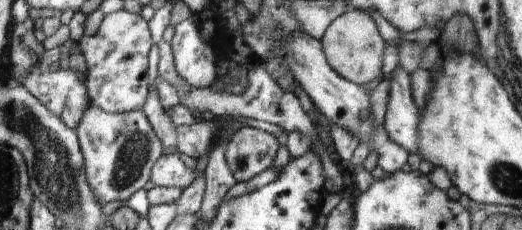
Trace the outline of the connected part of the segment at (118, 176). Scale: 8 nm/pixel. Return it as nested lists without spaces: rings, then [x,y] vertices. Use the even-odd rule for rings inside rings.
[[[90,105],[76,128],[78,140],[85,157],[86,179],[94,195],[102,202],[127,201],[150,180],[154,164],[163,155],[162,140],[141,109],[126,113],[108,113]]]

